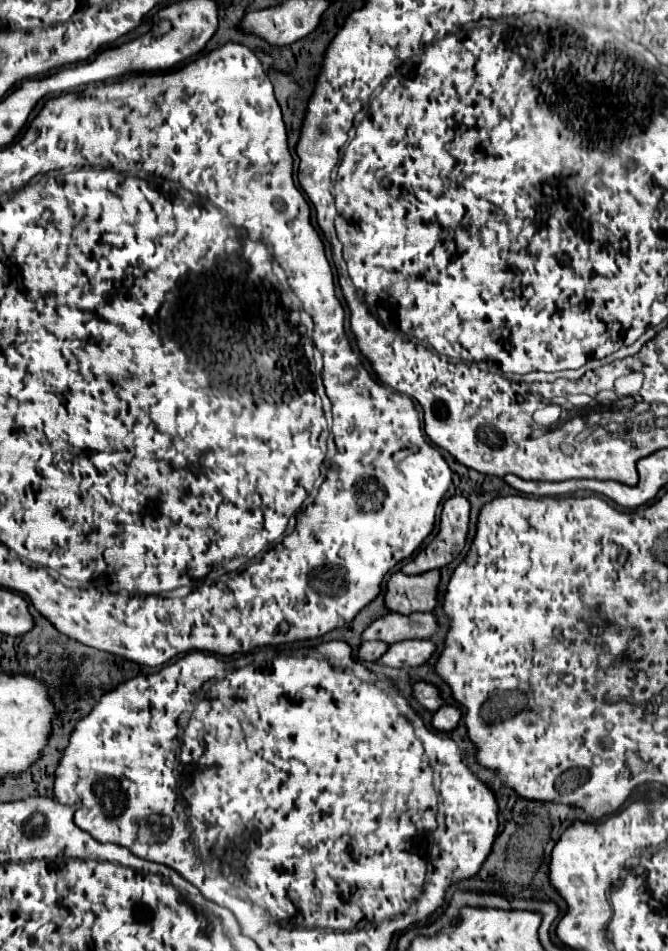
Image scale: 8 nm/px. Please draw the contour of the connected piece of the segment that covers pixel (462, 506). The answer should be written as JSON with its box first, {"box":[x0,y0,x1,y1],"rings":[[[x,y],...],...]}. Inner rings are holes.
{"box":[401,496,469,574],"rings":[[[451,496],[441,510],[437,534],[401,568],[405,574],[423,574],[447,566],[463,548],[469,530],[469,502],[465,496]]]}

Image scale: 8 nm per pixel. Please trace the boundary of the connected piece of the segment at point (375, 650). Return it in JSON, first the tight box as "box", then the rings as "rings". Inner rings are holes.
{"box":[355,642,389,662],"rings":[[[361,642],[361,646],[357,648],[355,658],[359,662],[375,662],[389,646],[383,642]]]}

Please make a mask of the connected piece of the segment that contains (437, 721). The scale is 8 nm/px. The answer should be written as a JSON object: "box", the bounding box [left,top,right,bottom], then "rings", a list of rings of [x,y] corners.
{"box":[431,704,461,732],"rings":[[[445,704],[445,706],[441,706],[441,708],[433,714],[431,726],[433,726],[435,730],[439,730],[439,732],[451,732],[451,730],[459,724],[459,720],[461,720],[459,708]]]}

